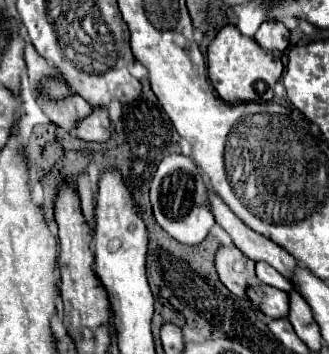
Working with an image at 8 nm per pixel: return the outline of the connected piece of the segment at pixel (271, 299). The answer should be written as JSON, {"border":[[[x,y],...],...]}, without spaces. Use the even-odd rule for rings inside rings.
{"border":[[[252,283],[248,289],[248,301],[254,309],[264,313],[270,319],[286,317],[288,315],[288,295],[276,287],[264,285],[264,283]]]}

